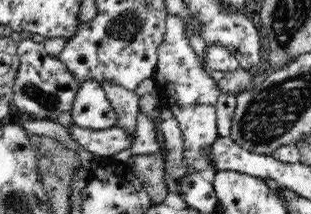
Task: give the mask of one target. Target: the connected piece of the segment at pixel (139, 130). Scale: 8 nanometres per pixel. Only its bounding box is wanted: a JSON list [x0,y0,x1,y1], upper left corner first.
[108,111,160,163]

